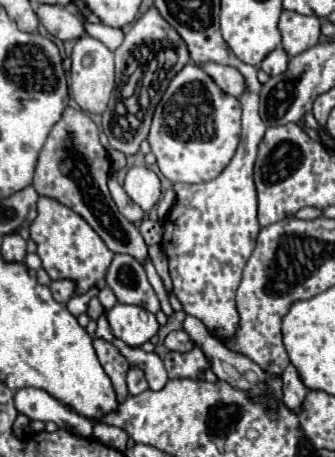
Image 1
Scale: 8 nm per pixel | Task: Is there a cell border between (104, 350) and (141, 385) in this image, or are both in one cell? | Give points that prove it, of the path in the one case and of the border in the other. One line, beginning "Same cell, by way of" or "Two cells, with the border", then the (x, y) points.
Two cells, with the border (129, 396), (127, 390), (126, 377), (131, 366)

